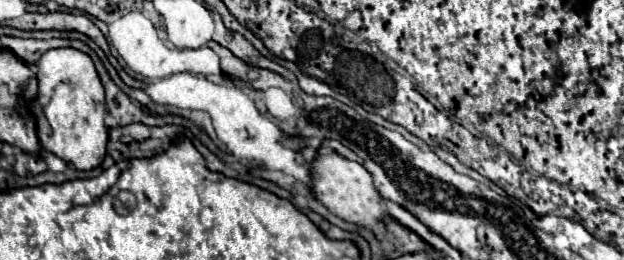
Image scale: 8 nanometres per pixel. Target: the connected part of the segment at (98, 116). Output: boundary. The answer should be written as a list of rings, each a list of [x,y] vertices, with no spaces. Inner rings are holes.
[[[50,49],[38,61],[38,103],[34,103],[34,115],[38,119],[38,139],[44,151],[50,151],[64,159],[66,163],[74,165],[78,171],[90,171],[98,167],[106,157],[108,145],[108,127],[104,123],[106,115],[106,101],[104,101],[104,87],[98,79],[92,59],[78,51],[78,49]]]

